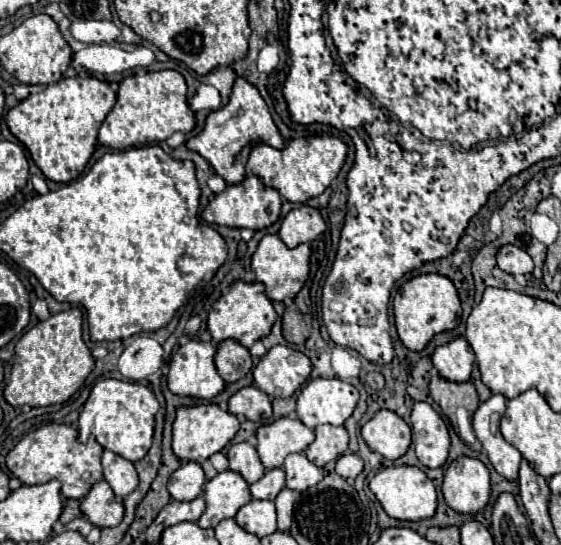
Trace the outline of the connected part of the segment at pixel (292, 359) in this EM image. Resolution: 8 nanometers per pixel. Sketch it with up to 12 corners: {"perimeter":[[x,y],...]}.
{"perimeter":[[273,345],[253,379],[273,397],[291,397],[309,377],[311,359]]}

